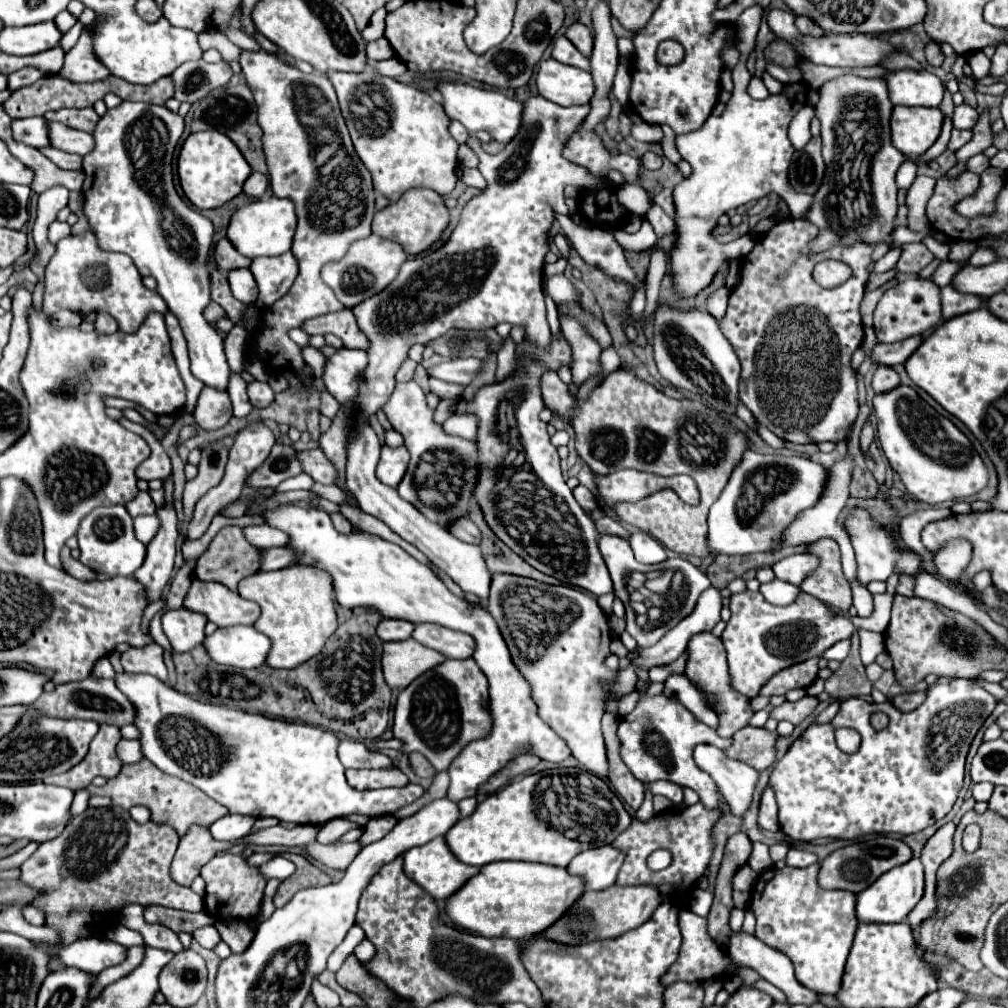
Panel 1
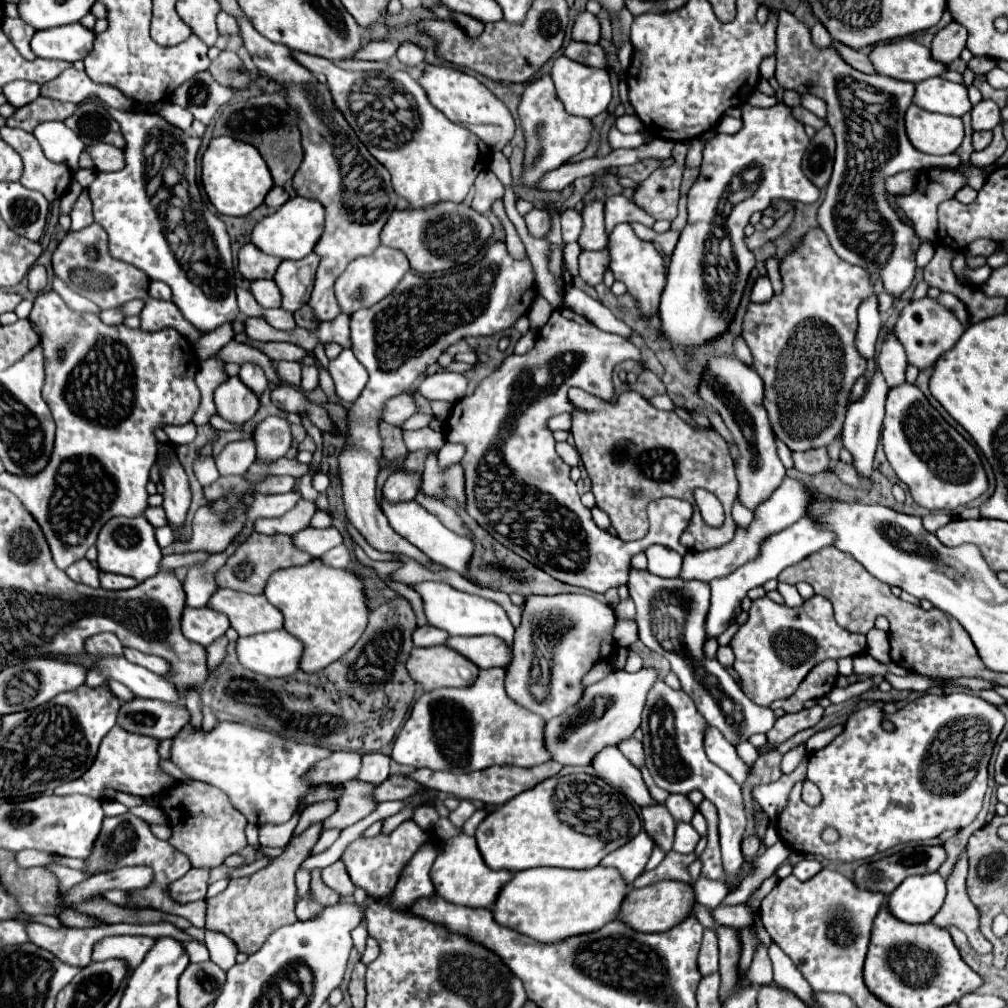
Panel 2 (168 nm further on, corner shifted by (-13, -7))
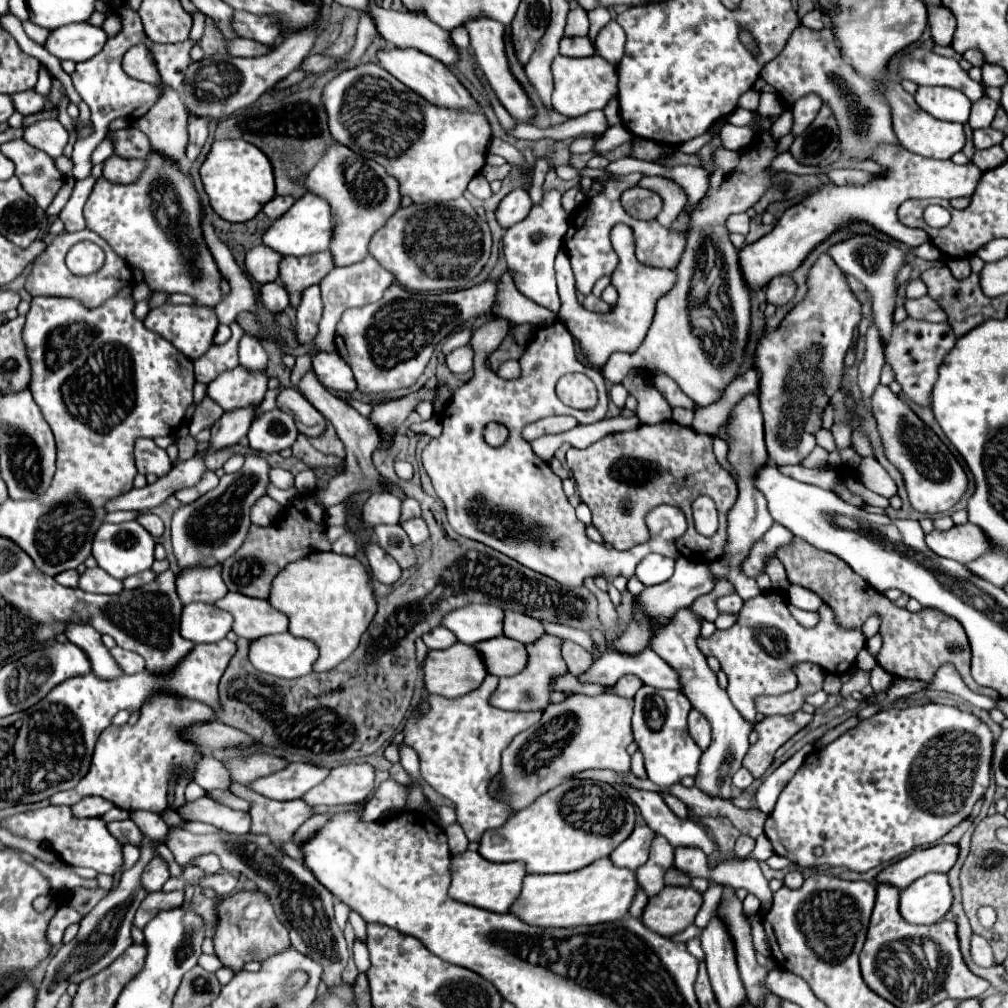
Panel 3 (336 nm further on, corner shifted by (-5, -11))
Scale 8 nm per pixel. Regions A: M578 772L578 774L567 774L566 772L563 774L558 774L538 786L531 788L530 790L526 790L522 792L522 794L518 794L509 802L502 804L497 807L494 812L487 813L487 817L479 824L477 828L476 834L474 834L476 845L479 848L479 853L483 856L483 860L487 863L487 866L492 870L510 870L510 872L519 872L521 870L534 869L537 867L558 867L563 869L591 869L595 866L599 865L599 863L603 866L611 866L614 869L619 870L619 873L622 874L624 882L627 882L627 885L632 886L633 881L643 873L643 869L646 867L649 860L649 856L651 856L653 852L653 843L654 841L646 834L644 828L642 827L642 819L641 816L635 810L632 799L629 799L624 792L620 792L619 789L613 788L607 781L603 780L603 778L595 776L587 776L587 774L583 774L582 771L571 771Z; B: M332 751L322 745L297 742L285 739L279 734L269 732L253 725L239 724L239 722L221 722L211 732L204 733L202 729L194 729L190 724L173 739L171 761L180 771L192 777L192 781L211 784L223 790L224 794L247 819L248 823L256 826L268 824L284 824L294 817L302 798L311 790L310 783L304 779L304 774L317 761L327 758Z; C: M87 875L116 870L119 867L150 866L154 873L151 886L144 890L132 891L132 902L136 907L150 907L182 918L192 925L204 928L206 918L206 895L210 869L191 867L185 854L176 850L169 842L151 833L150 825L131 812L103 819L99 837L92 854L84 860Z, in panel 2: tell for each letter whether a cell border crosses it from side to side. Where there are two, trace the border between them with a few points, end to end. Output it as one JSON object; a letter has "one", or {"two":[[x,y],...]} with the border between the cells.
{"A":{"two":[[642,827],[633,837],[610,851],[599,862]]},"B":"one","C":{"two":[[192,867],[182,876],[173,880],[167,886],[167,892],[177,902],[205,899]]}}

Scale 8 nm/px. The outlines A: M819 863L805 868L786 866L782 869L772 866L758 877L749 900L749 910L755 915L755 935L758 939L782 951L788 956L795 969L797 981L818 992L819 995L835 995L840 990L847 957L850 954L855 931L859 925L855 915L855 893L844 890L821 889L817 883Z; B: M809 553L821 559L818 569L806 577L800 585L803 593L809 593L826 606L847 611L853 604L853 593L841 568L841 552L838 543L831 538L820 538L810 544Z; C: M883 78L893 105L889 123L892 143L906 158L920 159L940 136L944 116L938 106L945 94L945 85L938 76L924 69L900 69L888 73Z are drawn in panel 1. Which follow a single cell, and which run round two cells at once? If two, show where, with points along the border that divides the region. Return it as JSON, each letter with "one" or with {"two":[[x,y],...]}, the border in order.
{"A":"one","B":"one","C":{"two":[[893,106],[924,105],[937,107]]}}

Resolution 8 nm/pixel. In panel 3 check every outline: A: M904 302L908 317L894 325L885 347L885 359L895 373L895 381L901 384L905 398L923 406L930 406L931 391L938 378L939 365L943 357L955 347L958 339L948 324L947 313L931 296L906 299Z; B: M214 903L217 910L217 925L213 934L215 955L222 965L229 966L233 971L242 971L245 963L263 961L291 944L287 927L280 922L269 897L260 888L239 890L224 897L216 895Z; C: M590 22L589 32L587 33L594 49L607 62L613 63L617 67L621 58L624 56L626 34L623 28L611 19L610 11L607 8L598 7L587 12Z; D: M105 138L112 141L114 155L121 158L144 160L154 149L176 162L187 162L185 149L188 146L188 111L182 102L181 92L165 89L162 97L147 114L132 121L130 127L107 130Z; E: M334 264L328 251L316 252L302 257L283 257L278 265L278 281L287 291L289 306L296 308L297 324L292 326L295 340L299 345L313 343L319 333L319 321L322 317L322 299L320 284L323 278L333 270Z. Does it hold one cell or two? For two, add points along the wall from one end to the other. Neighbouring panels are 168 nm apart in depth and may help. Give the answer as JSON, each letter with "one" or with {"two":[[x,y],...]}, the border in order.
{"A":{"two":[[908,317],[928,321],[947,323]]},"B":"one","C":{"two":[[611,20],[599,31],[593,44]]},"D":{"two":[[130,126],[133,125],[142,131],[152,148]]},"E":{"two":[[317,285],[310,285],[303,291],[297,308]]}}

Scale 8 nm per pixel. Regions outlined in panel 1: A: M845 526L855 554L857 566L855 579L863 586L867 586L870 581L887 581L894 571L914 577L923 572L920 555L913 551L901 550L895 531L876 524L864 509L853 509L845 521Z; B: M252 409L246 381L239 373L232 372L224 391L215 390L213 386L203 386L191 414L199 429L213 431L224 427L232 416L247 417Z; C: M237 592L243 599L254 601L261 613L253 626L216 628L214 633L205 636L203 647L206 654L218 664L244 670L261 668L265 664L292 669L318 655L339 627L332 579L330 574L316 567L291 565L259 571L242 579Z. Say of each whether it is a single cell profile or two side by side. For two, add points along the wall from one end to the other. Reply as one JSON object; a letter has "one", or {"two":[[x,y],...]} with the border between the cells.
{"A":"one","B":{"two":[[224,390],[227,392],[233,415]]},"C":{"two":[[253,625],[270,641],[265,663]]}}

